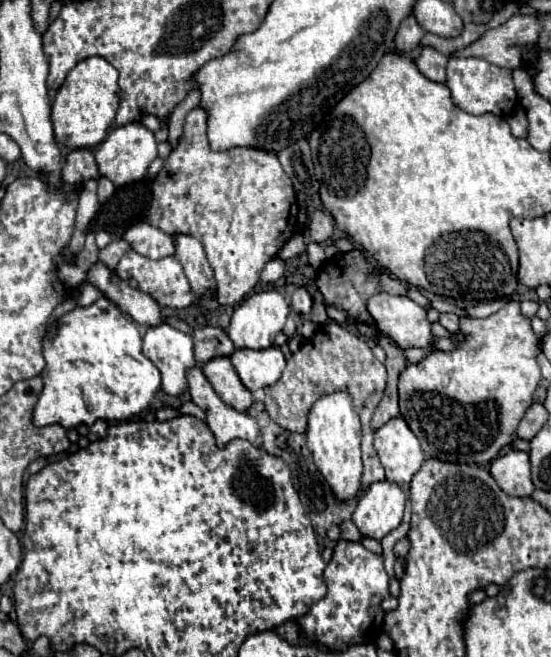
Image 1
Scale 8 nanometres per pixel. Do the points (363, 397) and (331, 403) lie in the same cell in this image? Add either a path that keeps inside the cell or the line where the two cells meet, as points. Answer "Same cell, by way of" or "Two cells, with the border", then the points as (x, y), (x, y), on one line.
Two cells, with the border (307, 417), (311, 405), (318, 398), (325, 395), (325, 393), (345, 390), (352, 395), (353, 403), (357, 408), (362, 426)

